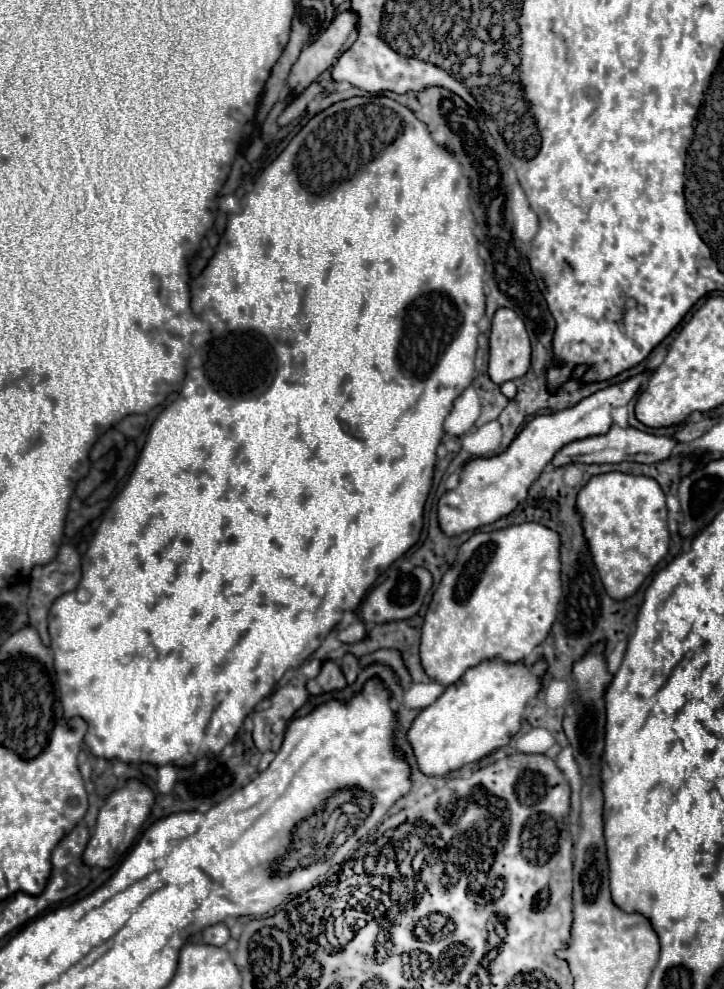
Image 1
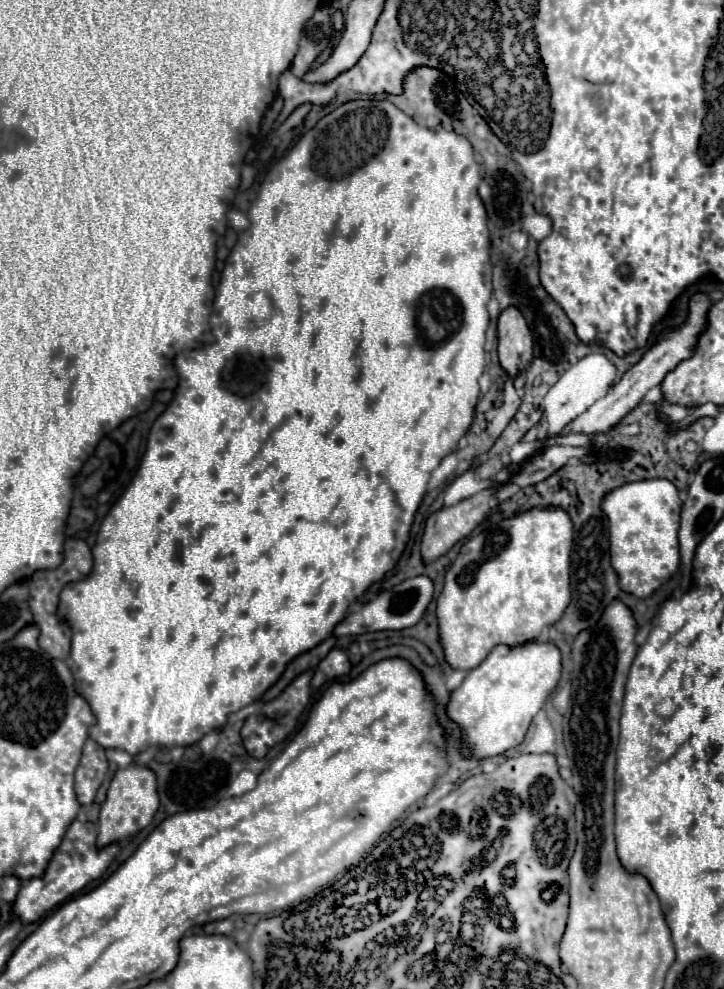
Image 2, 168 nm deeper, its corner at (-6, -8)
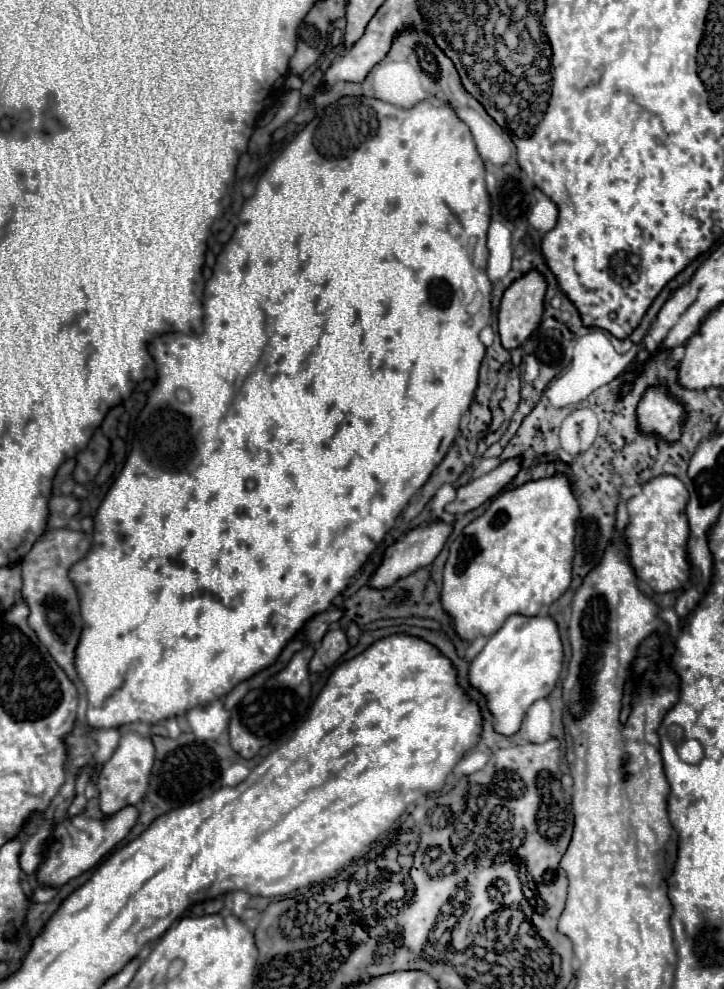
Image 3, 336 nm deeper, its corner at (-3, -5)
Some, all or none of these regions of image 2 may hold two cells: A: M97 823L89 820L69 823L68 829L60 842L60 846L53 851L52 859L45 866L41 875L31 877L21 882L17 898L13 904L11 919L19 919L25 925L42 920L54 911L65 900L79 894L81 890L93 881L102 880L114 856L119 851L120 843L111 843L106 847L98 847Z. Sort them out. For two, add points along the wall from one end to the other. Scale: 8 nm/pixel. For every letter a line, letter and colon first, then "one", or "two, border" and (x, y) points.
A: one

